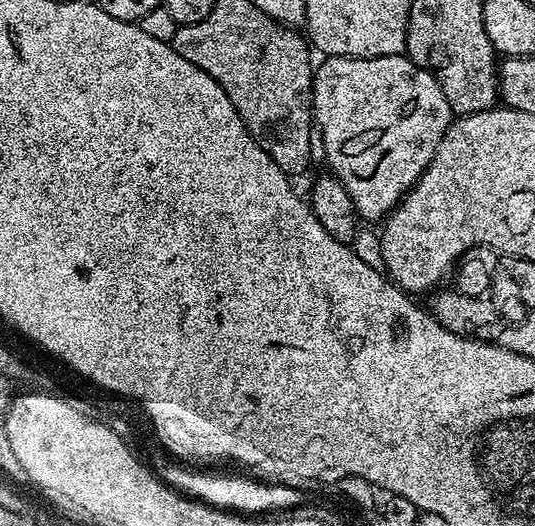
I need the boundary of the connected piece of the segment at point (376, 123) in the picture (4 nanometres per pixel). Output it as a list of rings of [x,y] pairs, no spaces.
[[[384,55],[383,57],[373,57],[372,59],[360,59],[359,57],[326,57],[317,62],[314,71],[314,99],[312,102],[312,121],[316,126],[316,133],[322,136],[322,153],[326,156],[326,161],[330,164],[329,172],[340,179],[340,183],[348,191],[352,203],[356,207],[359,218],[363,222],[375,221],[381,222],[397,207],[406,192],[412,188],[424,175],[428,163],[436,155],[436,147],[440,147],[440,139],[448,131],[452,114],[448,107],[448,99],[444,99],[444,91],[440,91],[440,83],[435,79],[434,74],[416,67],[409,57],[405,55]]]

